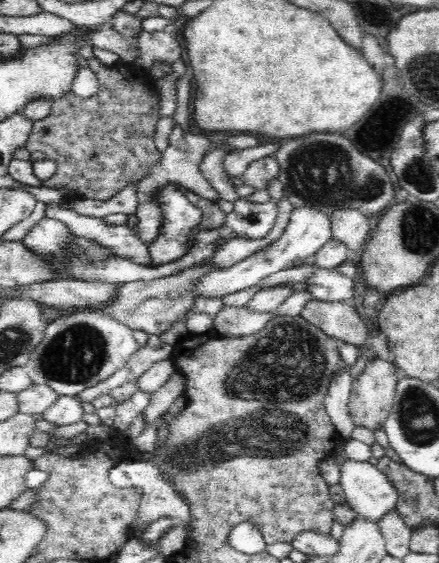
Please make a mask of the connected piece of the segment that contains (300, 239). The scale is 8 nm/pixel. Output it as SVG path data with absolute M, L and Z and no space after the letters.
M294 207L284 233L276 241L259 249L246 259L236 263L236 265L216 269L206 273L204 277L200 277L194 285L196 299L200 296L223 299L230 293L256 286L260 281L274 275L274 273L278 273L278 271L288 269L292 265L298 265L298 263L304 263L308 257L313 257L329 239L333 238L331 229L331 216L313 207Z

